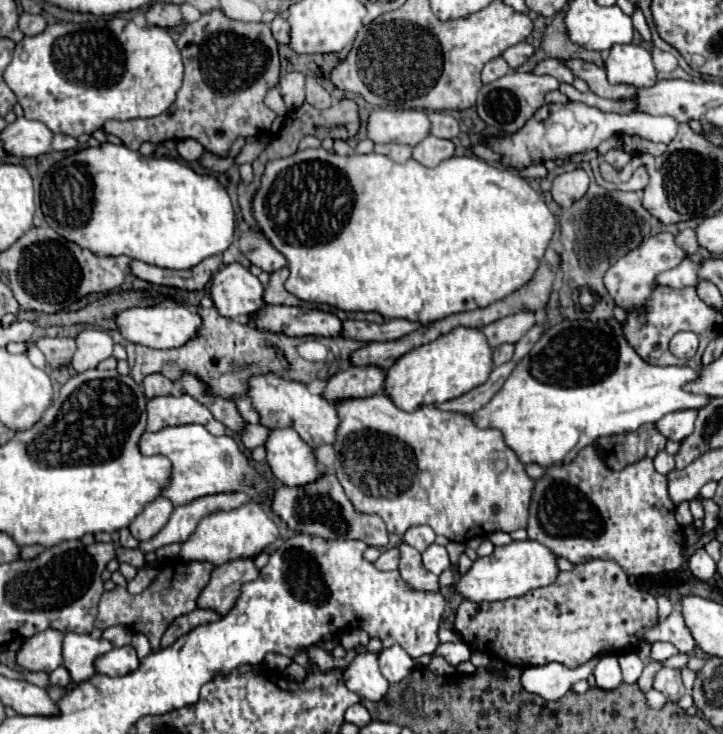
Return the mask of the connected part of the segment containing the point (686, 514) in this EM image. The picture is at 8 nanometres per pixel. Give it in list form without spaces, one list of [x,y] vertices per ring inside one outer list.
[[[688,501],[682,502],[679,506],[676,507],[675,518],[677,523],[683,527],[689,526],[694,522]]]

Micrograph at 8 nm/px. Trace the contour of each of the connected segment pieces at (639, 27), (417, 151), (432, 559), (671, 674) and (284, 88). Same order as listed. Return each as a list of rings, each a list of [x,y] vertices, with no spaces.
[[[635,8],[635,14],[631,16],[631,20],[633,20],[633,28],[641,34],[641,38],[647,40],[647,42],[651,42],[651,32],[649,32],[647,22],[645,22],[645,18],[643,18],[643,14],[641,14],[639,8]]]
[[[431,134],[413,148],[413,158],[423,166],[437,166],[451,156],[455,156],[455,144],[451,140],[437,138]]]
[[[431,544],[421,556],[423,556],[423,566],[433,574],[441,574],[449,566],[449,556],[443,546]]]
[[[673,668],[659,670],[657,676],[655,676],[655,682],[653,682],[653,688],[663,692],[671,702],[677,702],[685,694],[681,670],[673,670]]]
[[[299,72],[285,74],[279,80],[277,88],[289,110],[295,110],[295,108],[299,108],[299,104],[305,102],[305,76],[303,74],[299,74]]]

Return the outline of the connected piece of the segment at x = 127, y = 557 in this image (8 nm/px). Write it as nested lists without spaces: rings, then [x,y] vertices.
[[[115,546],[115,554],[119,562],[127,562],[135,568],[141,568],[145,564],[143,560],[143,552],[139,548],[123,548],[123,546]]]

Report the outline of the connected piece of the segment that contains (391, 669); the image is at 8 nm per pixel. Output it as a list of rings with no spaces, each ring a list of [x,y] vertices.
[[[391,646],[381,650],[379,654],[379,666],[383,676],[389,682],[401,682],[405,676],[409,676],[415,668],[415,660],[399,646]]]

